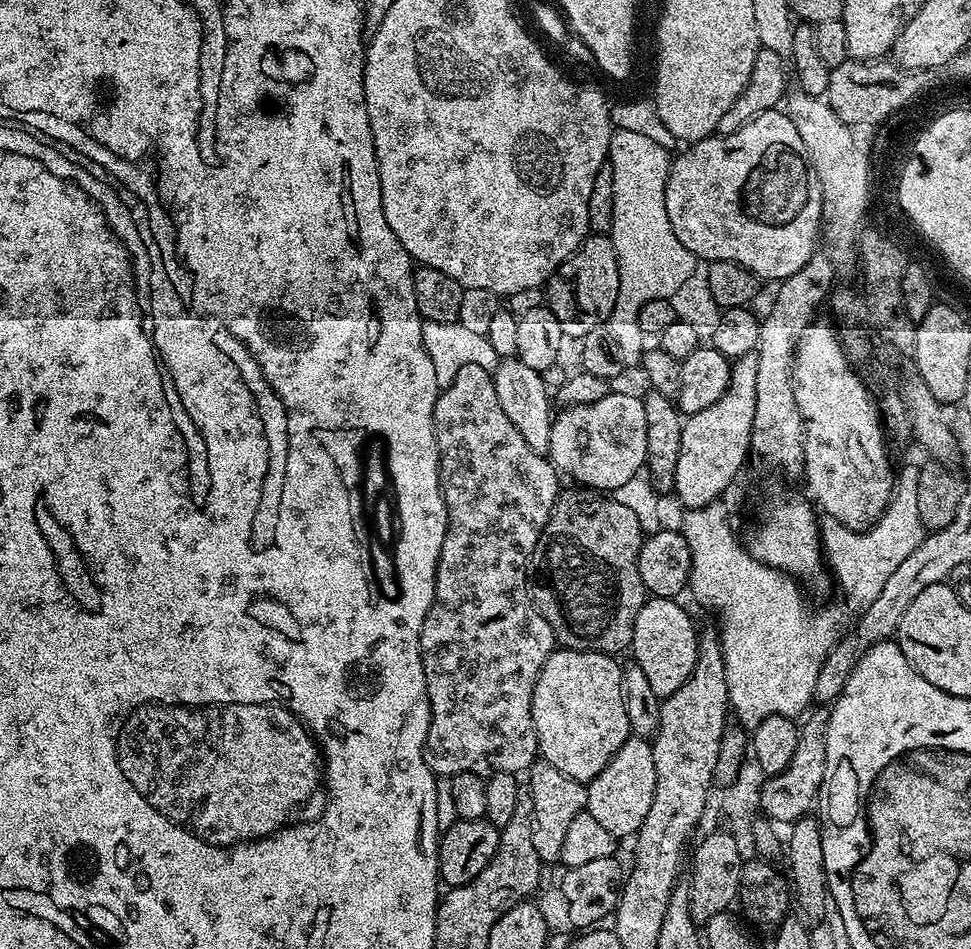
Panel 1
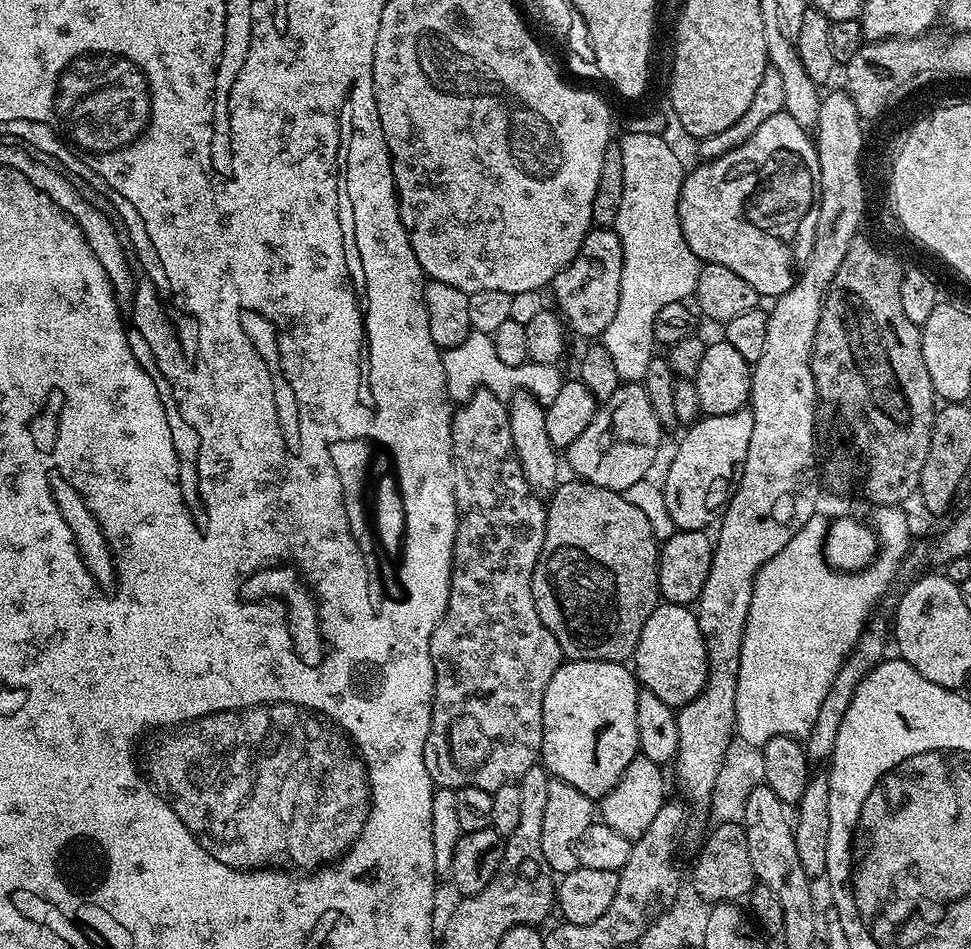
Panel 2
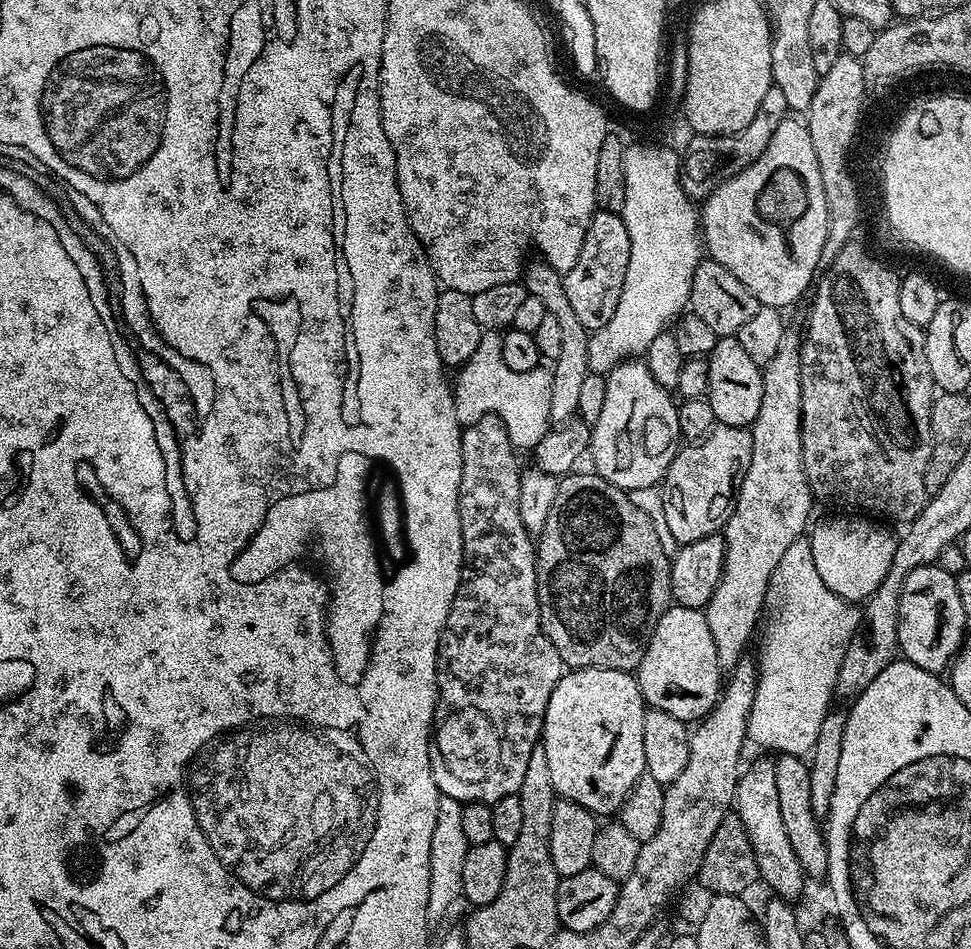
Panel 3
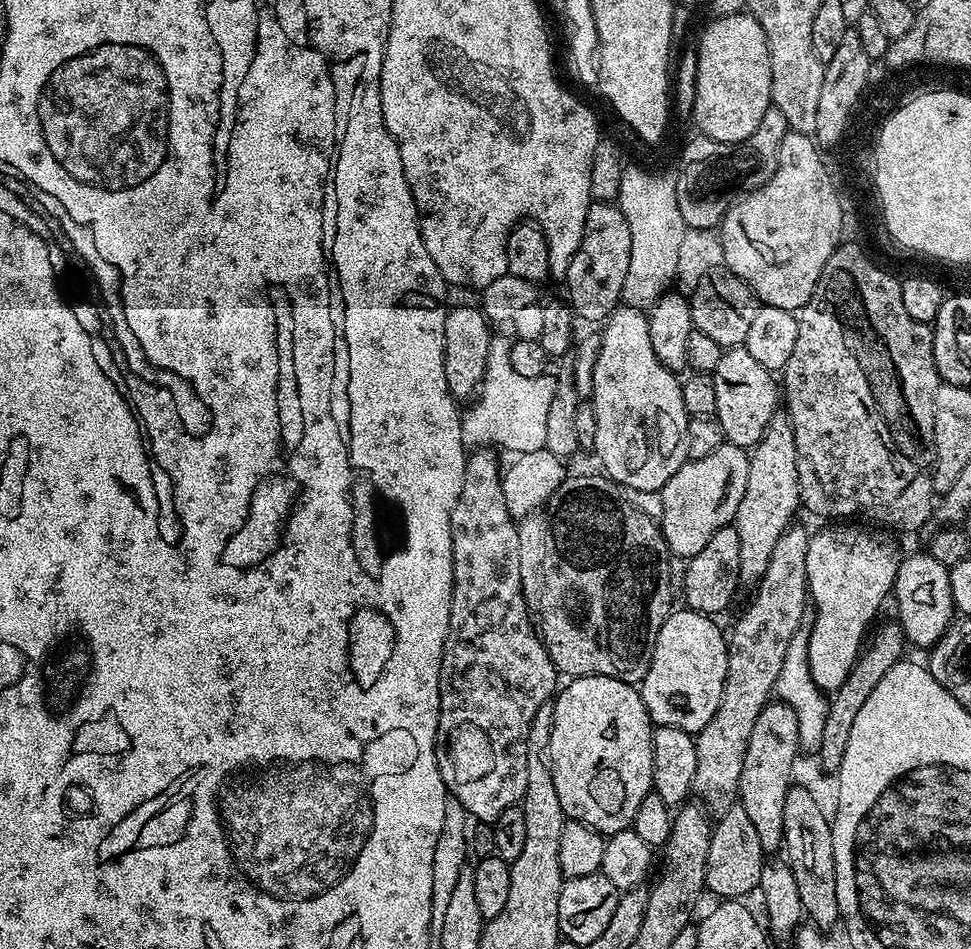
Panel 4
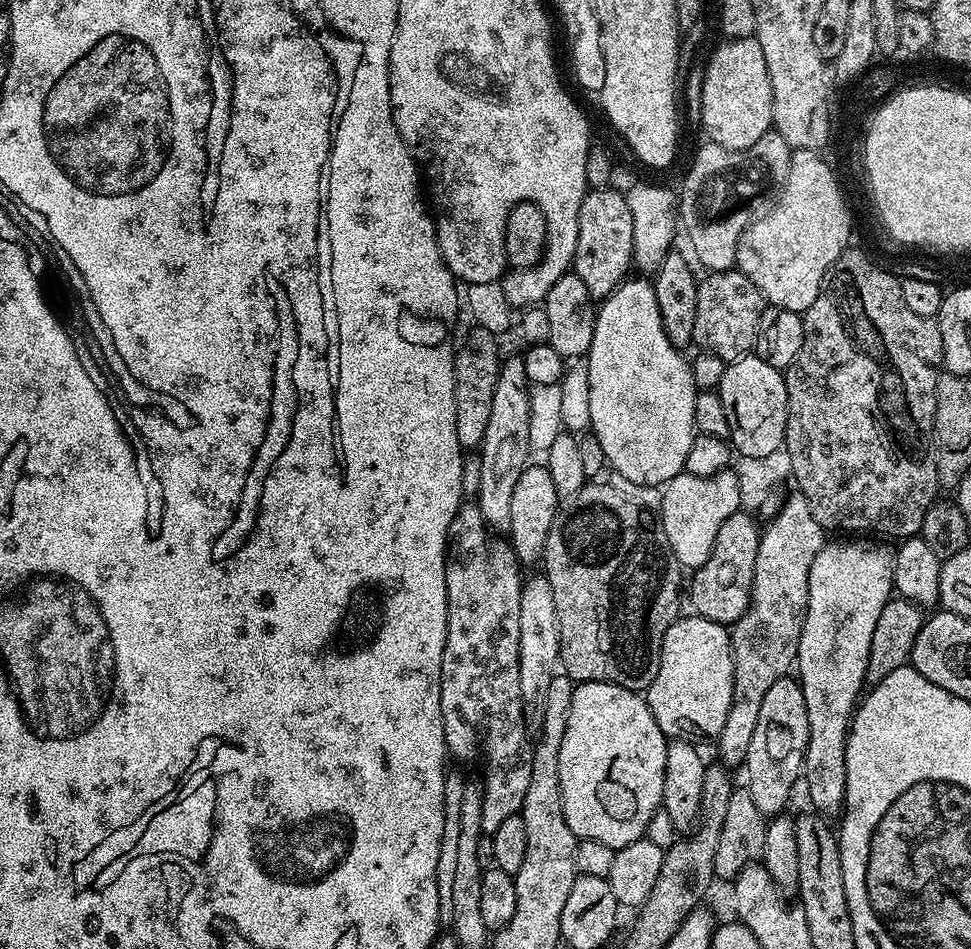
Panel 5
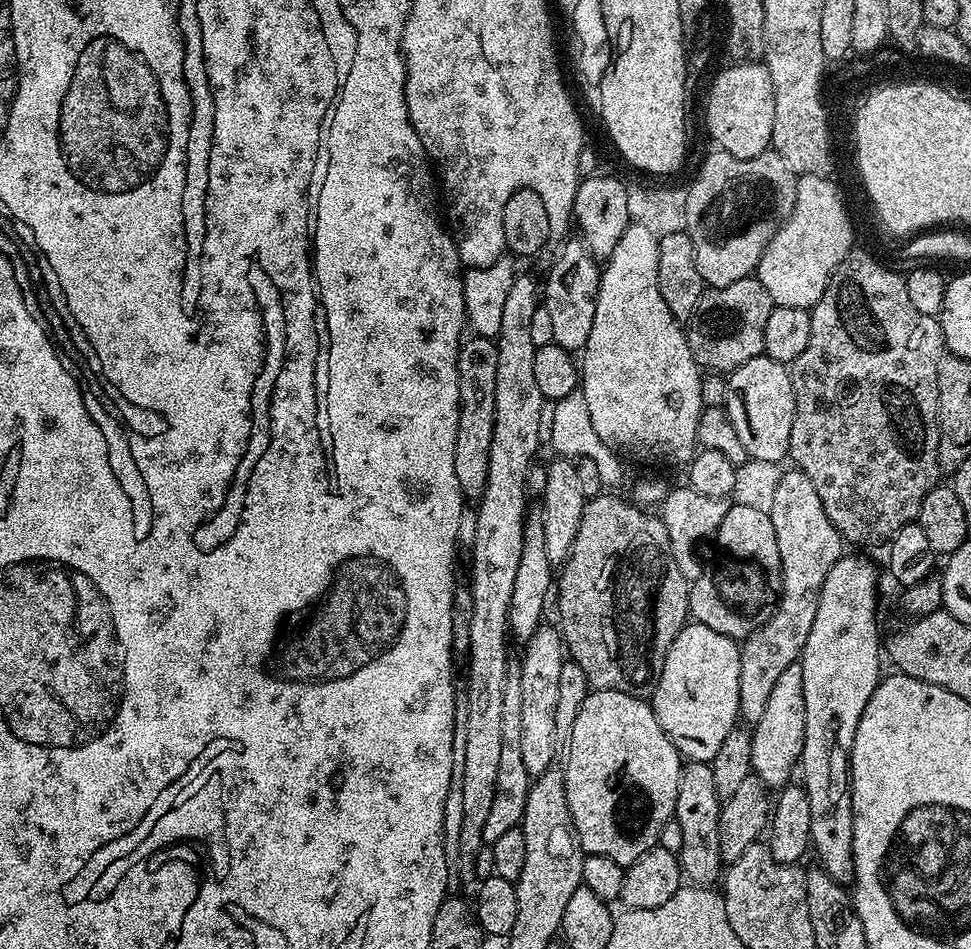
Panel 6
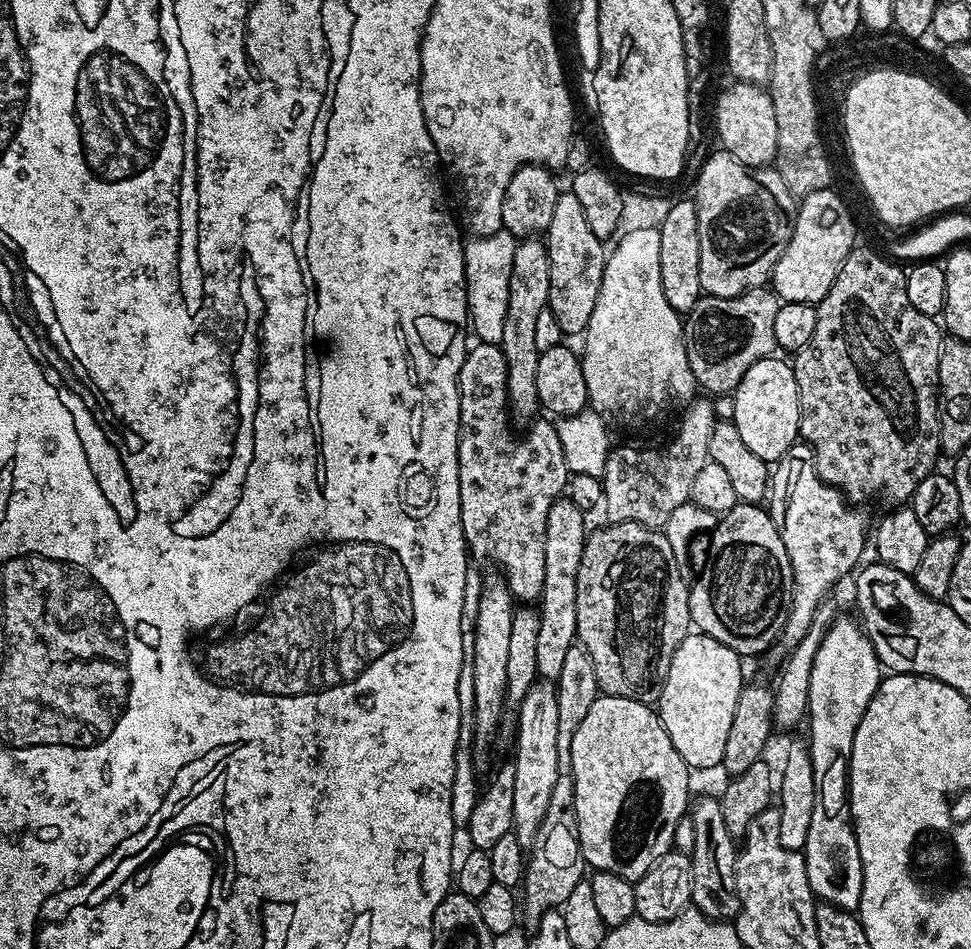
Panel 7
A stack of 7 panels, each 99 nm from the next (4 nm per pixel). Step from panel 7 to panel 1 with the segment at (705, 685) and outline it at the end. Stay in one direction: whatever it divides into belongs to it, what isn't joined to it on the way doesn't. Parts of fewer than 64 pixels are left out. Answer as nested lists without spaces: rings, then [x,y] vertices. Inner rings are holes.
[[[652,596],[645,599],[642,610],[638,610],[638,618],[634,618],[631,659],[642,666],[654,694],[661,698],[674,694],[674,690],[690,678],[698,658],[698,624],[692,621],[691,614],[680,602],[667,596]]]

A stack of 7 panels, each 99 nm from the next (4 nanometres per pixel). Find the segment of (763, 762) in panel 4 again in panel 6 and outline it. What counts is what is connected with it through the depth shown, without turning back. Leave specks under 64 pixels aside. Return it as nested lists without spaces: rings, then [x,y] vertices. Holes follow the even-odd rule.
[[[799,662],[782,670],[782,675],[774,682],[770,699],[766,701],[766,711],[762,713],[762,718],[758,718],[758,722],[751,729],[751,734],[754,775],[769,790],[785,787],[797,771],[806,734],[806,698],[802,686],[802,666]]]

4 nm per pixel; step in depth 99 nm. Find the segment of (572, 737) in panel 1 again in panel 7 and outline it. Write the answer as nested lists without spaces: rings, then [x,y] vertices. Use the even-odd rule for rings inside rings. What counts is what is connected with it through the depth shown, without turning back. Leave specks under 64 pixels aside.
[[[597,696],[594,706],[586,710],[586,718],[578,722],[578,730],[574,730],[570,762],[574,778],[572,809],[576,811],[576,837],[585,865],[633,882],[642,879],[667,852],[673,851],[674,830],[678,830],[678,822],[690,808],[690,769],[682,754],[674,750],[674,742],[670,742],[670,734],[666,734],[659,715],[649,705],[630,698]]]

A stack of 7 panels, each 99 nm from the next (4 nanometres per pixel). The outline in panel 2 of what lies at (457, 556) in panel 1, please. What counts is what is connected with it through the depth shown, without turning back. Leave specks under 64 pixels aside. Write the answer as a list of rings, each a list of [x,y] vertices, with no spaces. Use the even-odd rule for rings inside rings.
[[[489,388],[476,389],[476,393],[452,413],[452,489],[456,499],[456,537],[452,551],[450,598],[448,609],[436,623],[436,629],[430,638],[430,658],[434,662],[434,698],[432,699],[432,725],[430,734],[426,738],[424,757],[426,758],[426,770],[436,788],[458,789],[462,786],[478,786],[478,790],[493,793],[498,790],[498,786],[519,782],[522,774],[526,774],[526,770],[537,767],[541,759],[540,751],[544,733],[542,730],[542,698],[550,678],[554,678],[554,670],[560,668],[562,653],[554,634],[550,634],[542,618],[538,618],[538,610],[534,606],[534,594],[532,593],[532,575],[546,534],[548,510],[545,501],[533,492],[532,487],[526,482],[526,474],[518,462],[518,454],[514,450],[514,438],[510,434],[508,404],[501,397],[495,396]]]

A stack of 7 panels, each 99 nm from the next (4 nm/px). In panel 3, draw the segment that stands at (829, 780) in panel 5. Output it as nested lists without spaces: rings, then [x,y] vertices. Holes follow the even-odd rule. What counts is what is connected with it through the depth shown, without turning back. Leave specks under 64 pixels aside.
[[[860,514],[836,515],[840,516],[828,516],[811,525],[814,567],[822,577],[822,582],[826,582],[826,586],[830,586],[830,590],[834,590],[834,594],[843,600],[867,601],[878,590],[878,586],[882,586],[882,580],[890,570],[897,537],[891,536],[882,525],[875,524],[880,523],[875,519]]]

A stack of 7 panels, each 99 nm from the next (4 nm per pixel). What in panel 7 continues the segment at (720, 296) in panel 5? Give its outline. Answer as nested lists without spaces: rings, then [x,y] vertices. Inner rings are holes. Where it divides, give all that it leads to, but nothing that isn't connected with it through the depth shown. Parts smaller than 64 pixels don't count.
[[[771,287],[755,288],[734,298],[701,295],[692,312],[684,320],[686,358],[697,385],[708,394],[735,392],[742,374],[762,358],[777,351],[774,322],[781,299]]]

